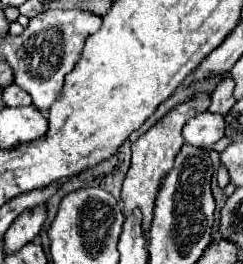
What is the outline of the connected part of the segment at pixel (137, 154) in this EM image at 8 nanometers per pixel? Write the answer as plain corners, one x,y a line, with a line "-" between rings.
198,95
196,99
176,107
166,117
162,117
148,133
144,133
138,141
132,143
132,165
126,173
124,185
122,185
122,201
124,201
124,217
130,217
134,209
142,211
142,231
150,231
150,221
154,219
154,195
158,195
158,185
162,183
162,177
172,169
174,157
178,155
178,149
182,149
182,127
190,117
196,117
198,113
206,111
210,105
208,95

